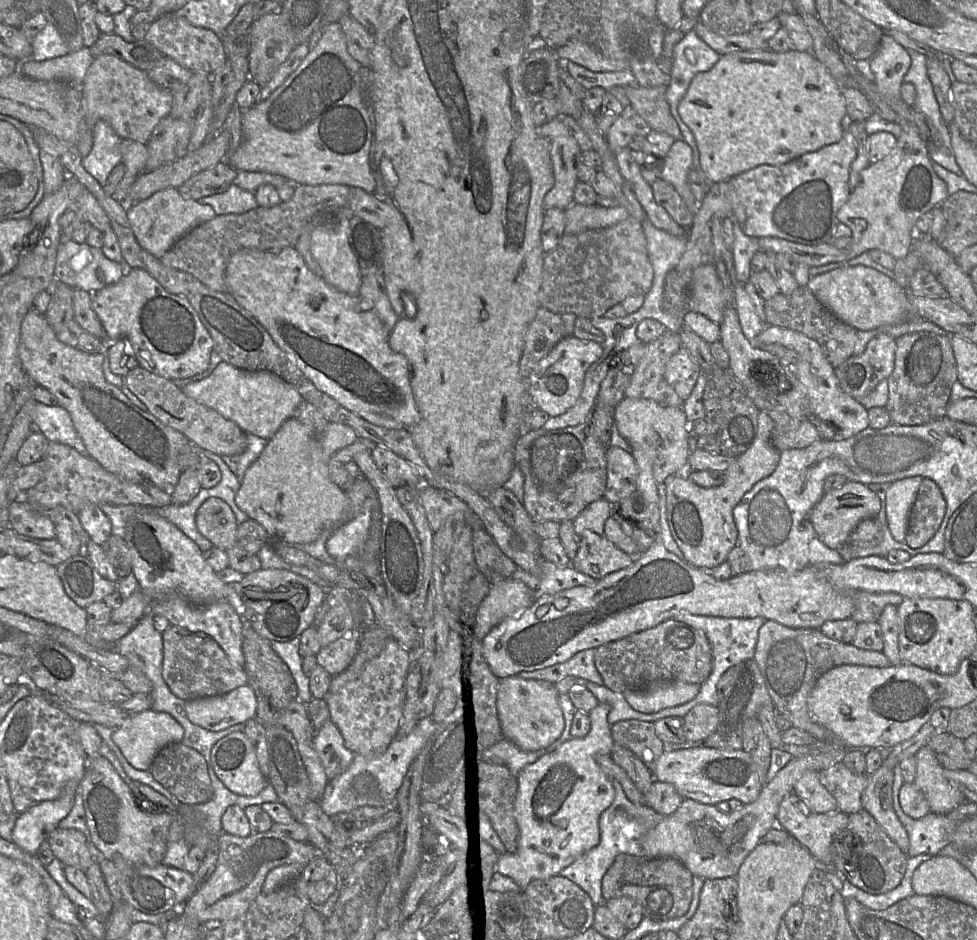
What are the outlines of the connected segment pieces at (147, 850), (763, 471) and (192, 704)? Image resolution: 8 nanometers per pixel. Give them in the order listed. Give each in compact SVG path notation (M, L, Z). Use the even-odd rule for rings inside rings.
M102 755L85 769L85 776L78 790L82 797L92 842L104 858L112 860L114 856L119 855L125 861L136 865L155 867L162 864L169 829L177 814L154 814L152 811L139 810L128 784Z
M759 412L757 436L752 446L722 472L724 482L720 486L699 486L687 477L686 470L666 478L667 522L684 560L690 565L709 571L726 561L729 552L738 544L733 509L758 481L775 471L780 459L780 452L771 442L774 425L768 414Z
M245 685L221 696L187 701L185 709L191 723L218 732L256 718L257 701Z

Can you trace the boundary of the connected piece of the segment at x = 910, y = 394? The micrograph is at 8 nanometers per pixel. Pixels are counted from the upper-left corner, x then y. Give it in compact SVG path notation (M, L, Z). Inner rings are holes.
M914 332L895 339L895 365L888 382L889 399L885 406L892 423L923 425L947 415L953 384L958 379L951 335Z

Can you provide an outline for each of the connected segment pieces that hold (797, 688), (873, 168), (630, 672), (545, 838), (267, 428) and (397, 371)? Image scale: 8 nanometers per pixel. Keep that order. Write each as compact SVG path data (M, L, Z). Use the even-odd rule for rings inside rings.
M766 620L759 629L758 641L753 660L757 663L776 709L776 714L785 716L792 727L812 734L816 740L833 746L844 746L841 739L831 730L814 721L808 709L808 698L818 678L826 671L840 665L861 665L886 668L891 666L889 659L881 651L864 650L852 643L843 643L825 636L820 629L790 628L773 620Z
M914 124L903 127L903 133L890 154L870 163L861 172L859 184L837 213L839 222L847 225L852 232L852 246L842 250L847 255L847 261L872 249L886 252L896 260L906 257L911 250L917 219L939 206L947 197L947 185L935 173L929 150L917 127Z
M674 618L595 649L595 665L604 685L619 693L664 682L702 684L712 671L712 649L704 631Z
M599 703L590 713L591 719L591 729L589 733L582 738L572 737L558 748L541 756L537 761L524 767L518 774L518 794L515 804L515 818L519 828L519 845L516 853L503 853L499 855L499 873L513 879L516 884L524 890L531 881L535 879L545 879L551 876L560 875L561 871L572 864L576 859L578 859L583 853L590 850L591 848L597 846L600 842L600 828L599 828L599 818L601 813L607 809L614 801L615 790L612 784L612 779L610 779L600 768L596 762L596 755L599 754L611 754L613 746L615 744L611 726L608 722L608 714L610 711L610 706L604 703Z
M221 361L209 376L200 381L189 383L181 390L187 397L236 423L246 434L253 434L266 440L274 436L284 421L293 418L294 410L302 401L305 401L291 384L271 371L242 370L224 361Z
M286 247L279 251L262 251L252 248L242 248L230 257L225 271L225 281L228 293L231 294L243 308L245 308L258 320L258 322L268 331L274 342L293 362L296 363L298 368L320 391L329 395L346 409L377 426L389 429L409 429L419 422L420 412L416 405L411 388L407 358L403 354L394 352L390 348L388 343L389 334L386 332L383 323L376 312L367 306L363 300L361 300L360 294L349 295L340 292L329 285L322 276L316 275L309 269L303 257L295 247Z

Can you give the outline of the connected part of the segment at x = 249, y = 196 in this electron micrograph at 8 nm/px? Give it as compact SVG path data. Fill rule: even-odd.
M233 183L225 192L202 197L198 202L210 205L216 215L242 214L259 206L254 193Z

